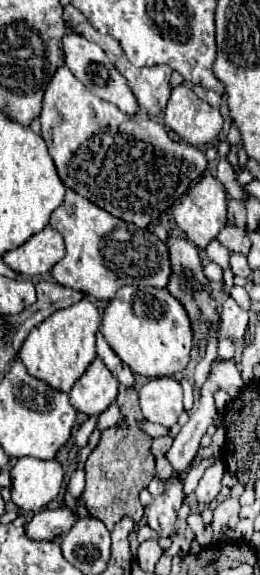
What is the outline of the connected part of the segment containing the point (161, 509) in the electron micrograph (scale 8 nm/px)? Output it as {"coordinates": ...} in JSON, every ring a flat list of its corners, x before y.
{"coordinates":[[166,481,166,489,160,497,154,497,154,503,146,509,146,523,160,533,160,537,172,537,176,513,182,507,184,495,178,481]]}

